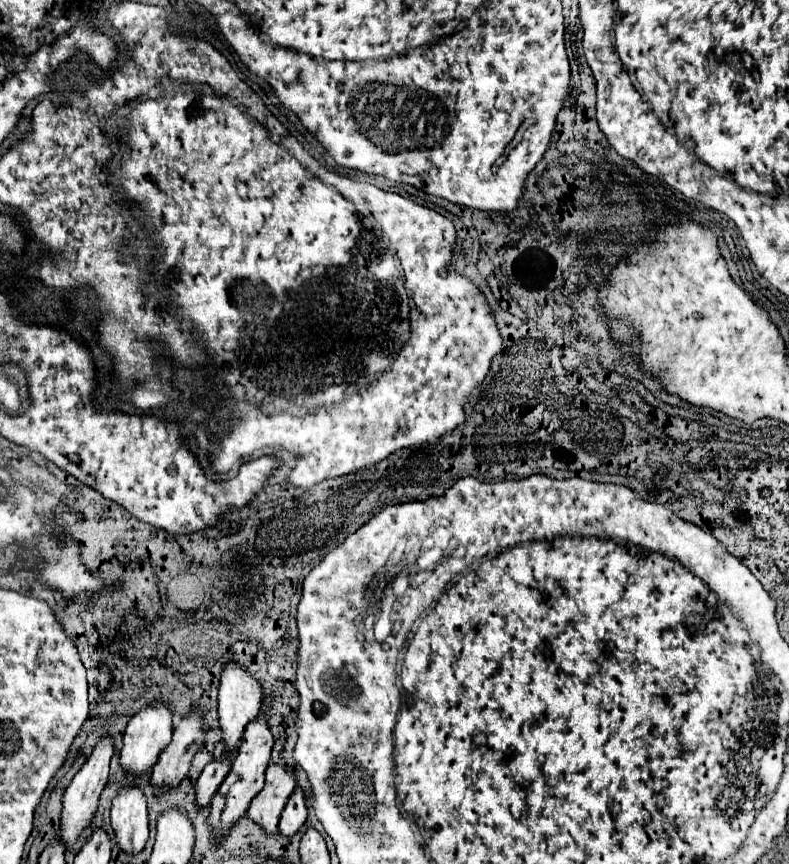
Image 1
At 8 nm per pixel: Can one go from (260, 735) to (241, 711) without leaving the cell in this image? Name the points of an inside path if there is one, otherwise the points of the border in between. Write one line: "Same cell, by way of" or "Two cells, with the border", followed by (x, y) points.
Two cells, with the border (235, 752), (239, 748), (241, 736), (243, 736), (248, 723), (251, 723), (263, 709)

